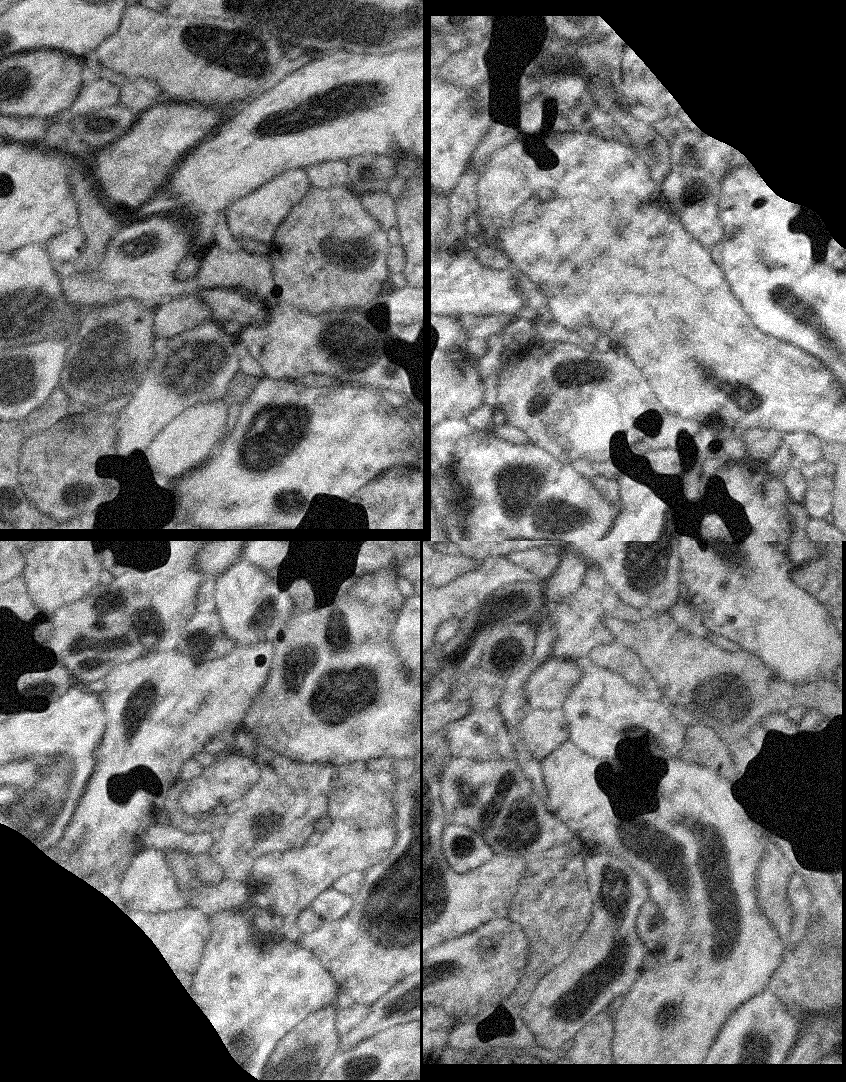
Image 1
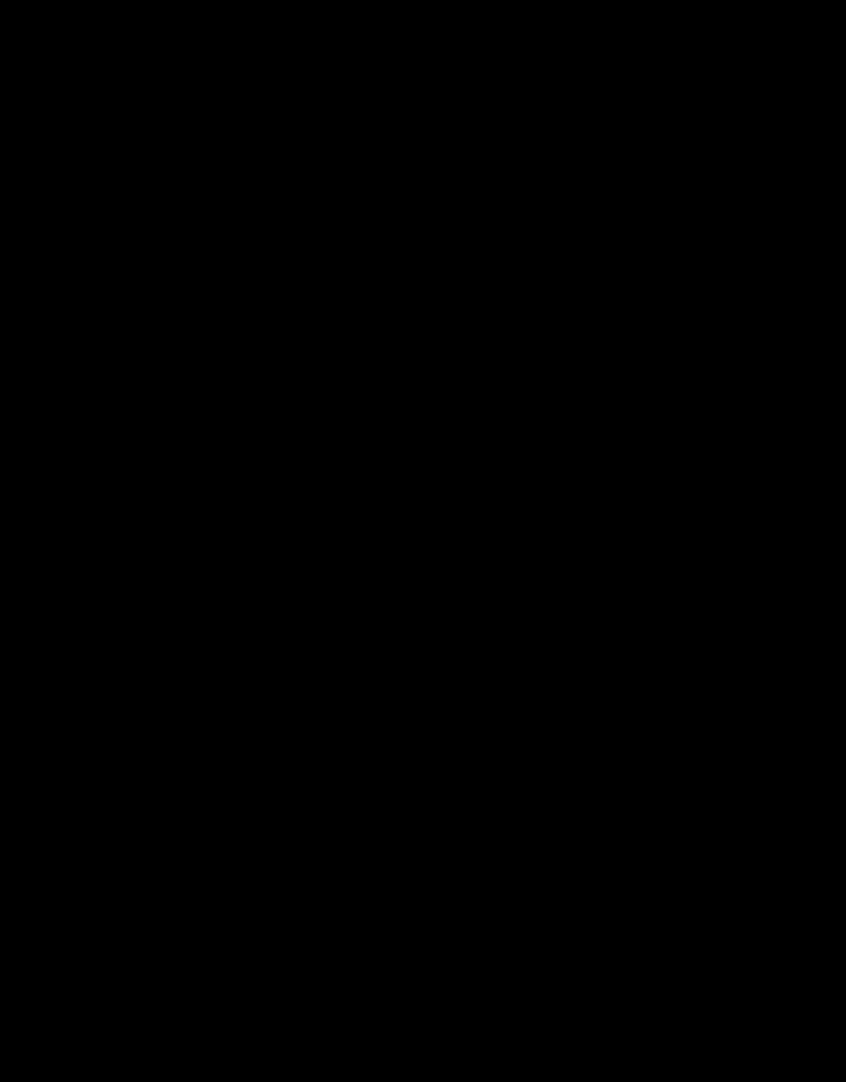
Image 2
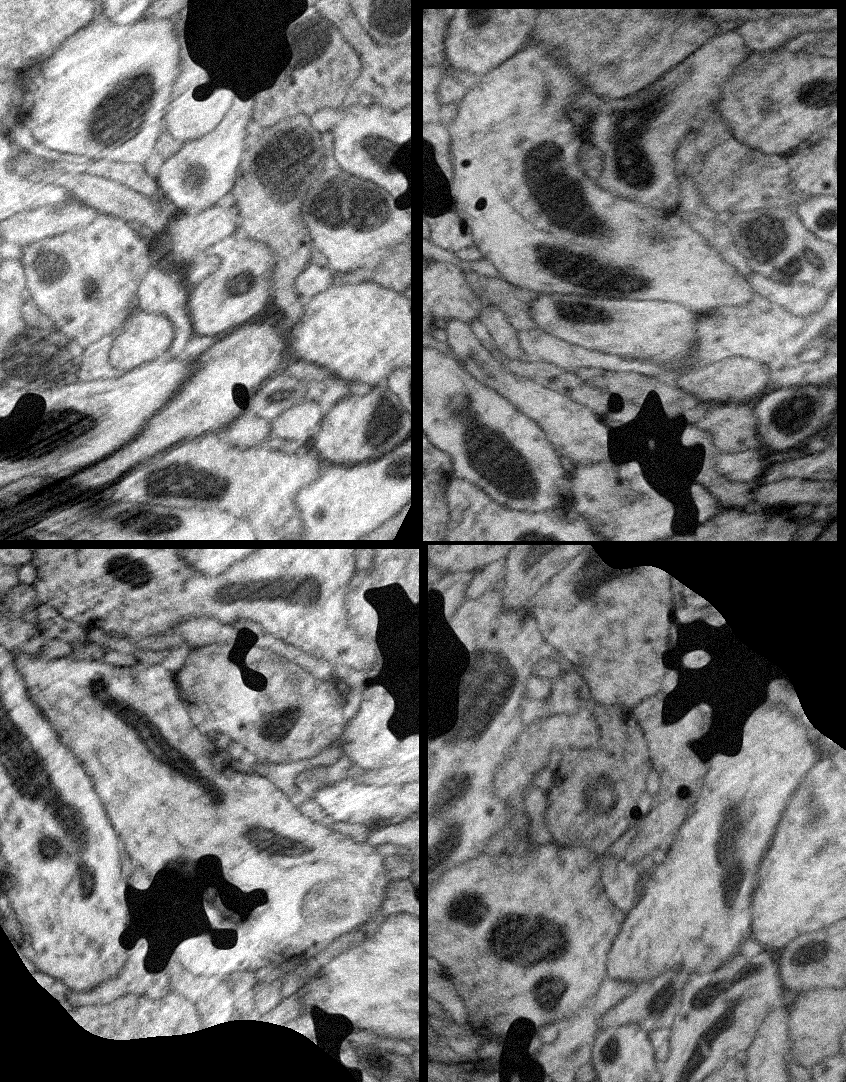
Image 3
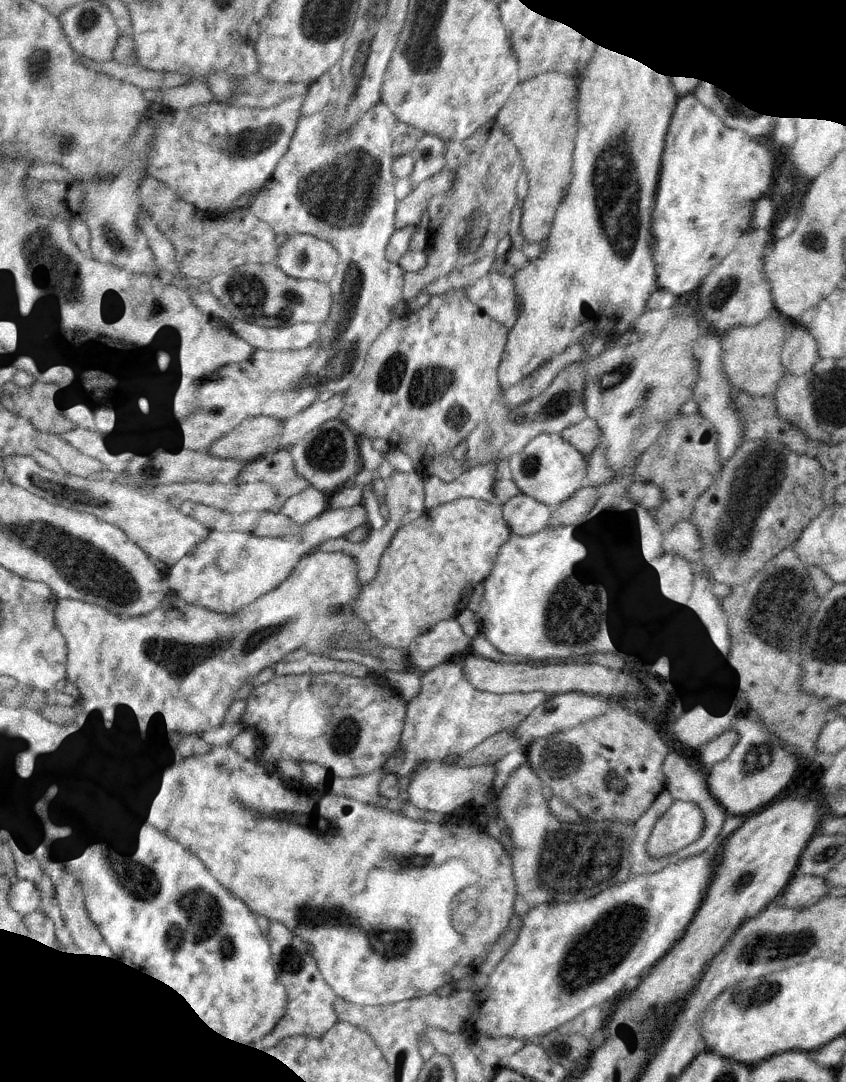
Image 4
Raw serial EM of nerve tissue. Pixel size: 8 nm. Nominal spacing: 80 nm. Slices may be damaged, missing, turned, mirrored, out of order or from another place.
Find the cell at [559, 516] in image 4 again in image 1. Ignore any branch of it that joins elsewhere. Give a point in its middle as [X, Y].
[215, 558]

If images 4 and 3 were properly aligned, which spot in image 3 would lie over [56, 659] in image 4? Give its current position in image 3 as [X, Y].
[434, 531]

